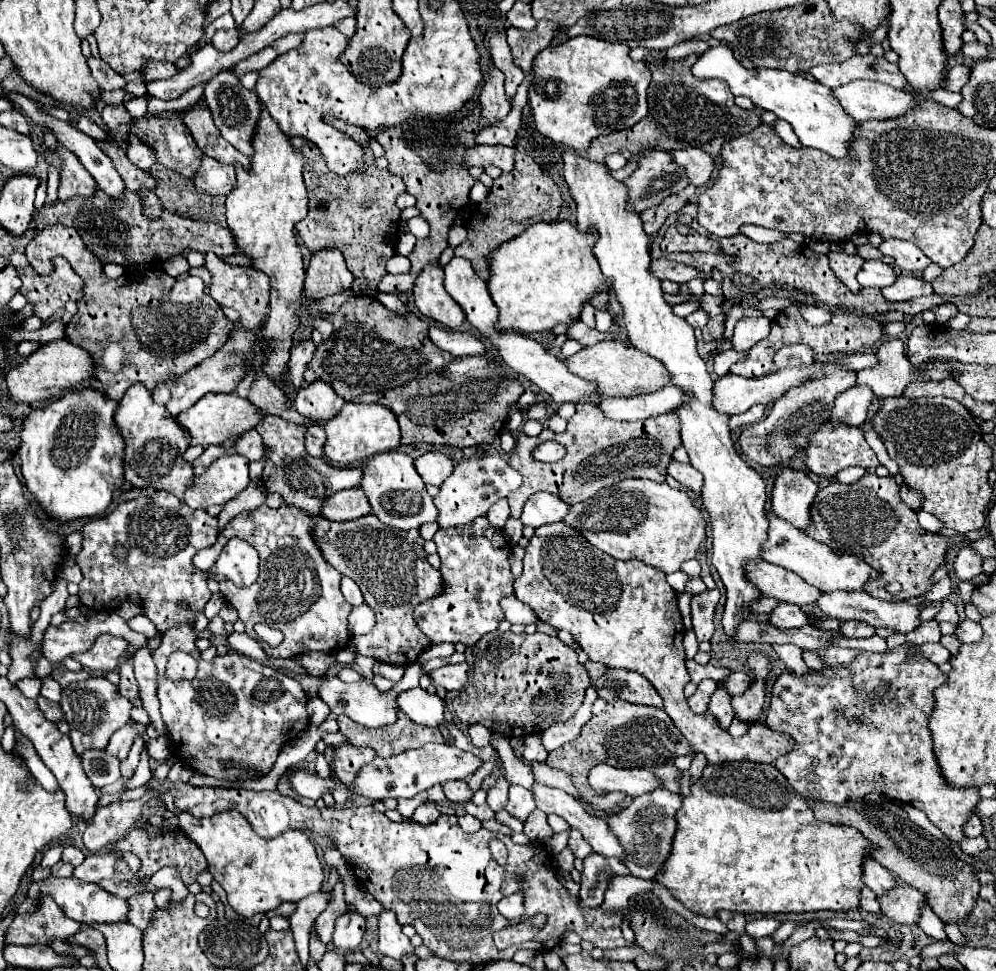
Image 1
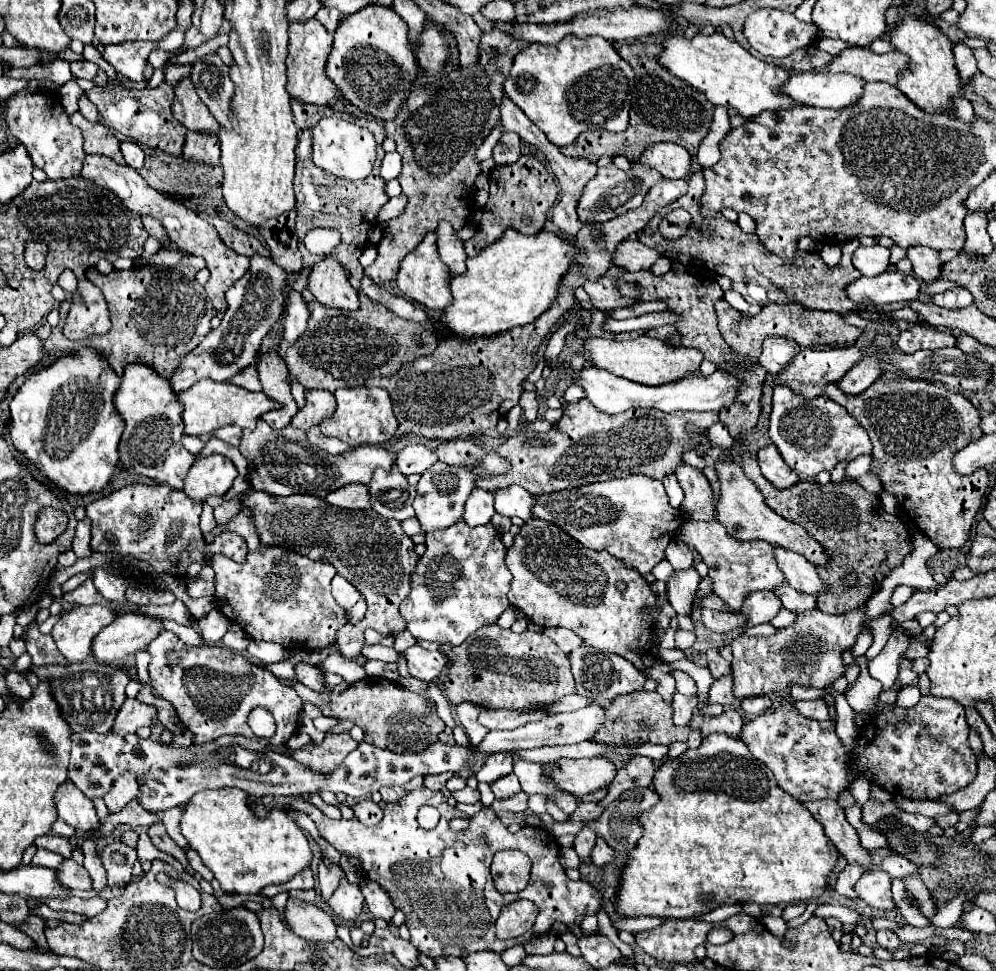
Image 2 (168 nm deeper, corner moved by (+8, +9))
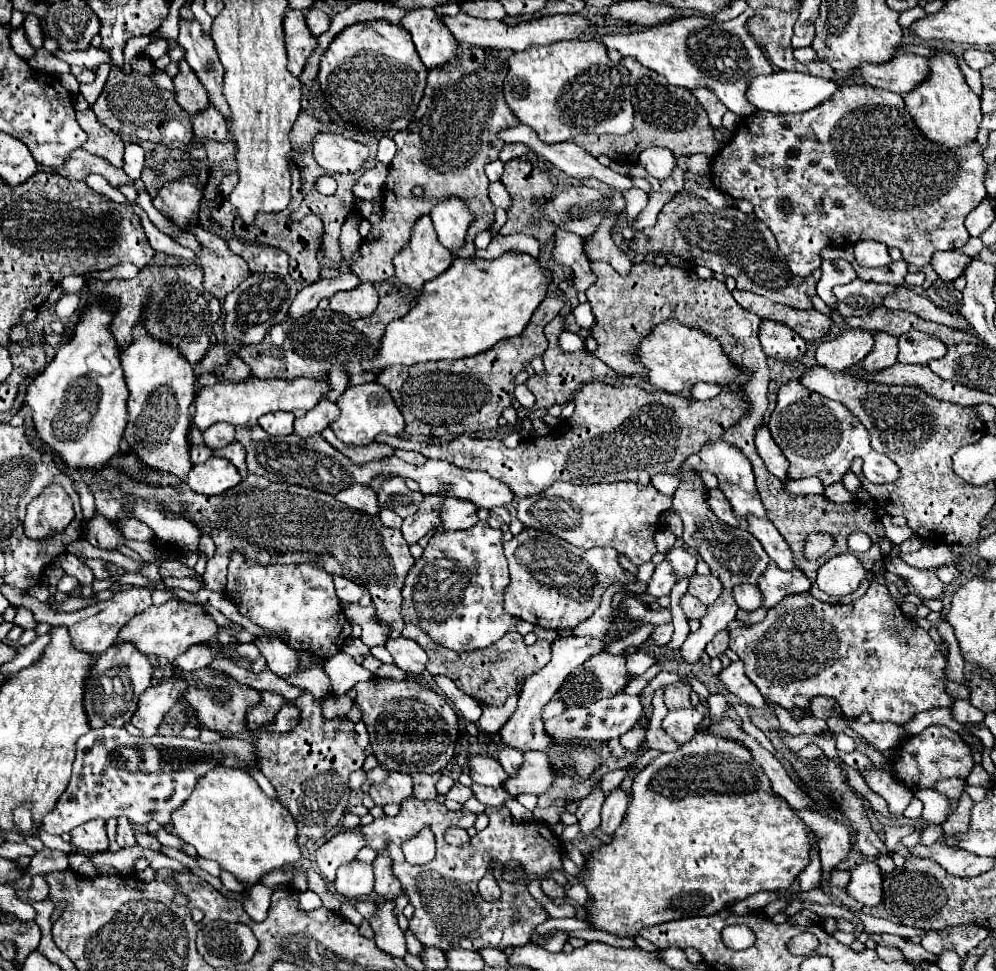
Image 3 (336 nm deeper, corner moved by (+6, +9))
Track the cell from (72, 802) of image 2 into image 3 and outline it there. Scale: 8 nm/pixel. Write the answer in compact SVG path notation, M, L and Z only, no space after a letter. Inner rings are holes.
M89 820L77 826L71 836L71 844L83 852L107 852L109 848L105 820Z

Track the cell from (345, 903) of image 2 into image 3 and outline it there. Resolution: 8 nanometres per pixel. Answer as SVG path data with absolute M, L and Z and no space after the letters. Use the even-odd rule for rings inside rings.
M355 858L337 870L337 878L333 886L341 896L359 898L373 892L373 882L375 882L373 864Z

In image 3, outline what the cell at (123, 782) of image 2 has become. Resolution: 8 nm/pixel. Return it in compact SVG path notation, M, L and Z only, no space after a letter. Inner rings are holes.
M119 820L119 826L117 826L117 844L119 844L121 848L127 848L127 846L137 846L129 820Z

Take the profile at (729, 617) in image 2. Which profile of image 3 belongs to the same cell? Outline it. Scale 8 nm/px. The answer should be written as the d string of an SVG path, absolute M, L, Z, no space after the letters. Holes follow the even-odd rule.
M689 592L683 594L681 608L689 620L699 620L701 616L705 616L705 604L701 600L697 600L695 596L691 596Z

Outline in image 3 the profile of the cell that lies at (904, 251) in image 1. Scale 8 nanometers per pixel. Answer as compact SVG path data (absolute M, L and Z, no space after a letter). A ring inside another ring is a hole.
M957 250L937 252L933 256L933 268L943 280L957 280L959 276L963 276L969 262L971 262L971 256L961 254Z

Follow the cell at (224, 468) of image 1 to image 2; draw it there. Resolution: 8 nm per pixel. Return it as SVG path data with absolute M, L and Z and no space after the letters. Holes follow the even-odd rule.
M207 456L195 460L191 472L185 478L185 492L191 500L205 500L209 496L223 496L233 480L237 478L237 468L225 456Z

